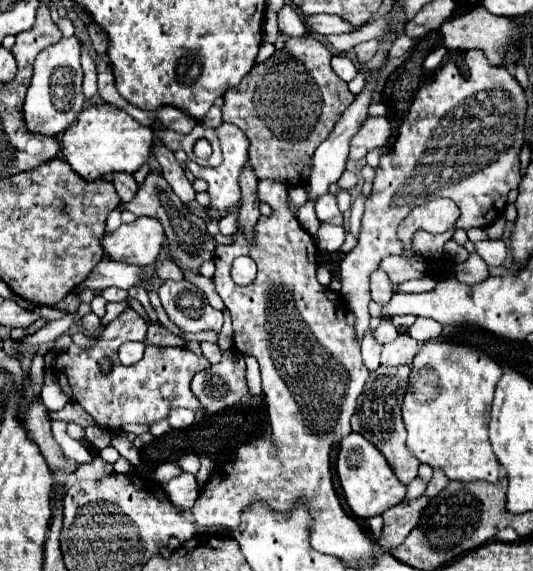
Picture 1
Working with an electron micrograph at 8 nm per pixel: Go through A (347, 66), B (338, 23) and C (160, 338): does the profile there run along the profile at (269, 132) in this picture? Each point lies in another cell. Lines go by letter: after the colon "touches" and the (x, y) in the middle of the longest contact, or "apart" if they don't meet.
A: touches (334, 72)
B: touches (315, 34)
C: apart

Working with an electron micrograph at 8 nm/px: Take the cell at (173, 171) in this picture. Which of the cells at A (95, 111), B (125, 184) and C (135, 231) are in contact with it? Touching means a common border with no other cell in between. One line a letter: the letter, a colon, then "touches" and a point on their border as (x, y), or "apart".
A: touches (152, 148)
B: apart
C: apart

